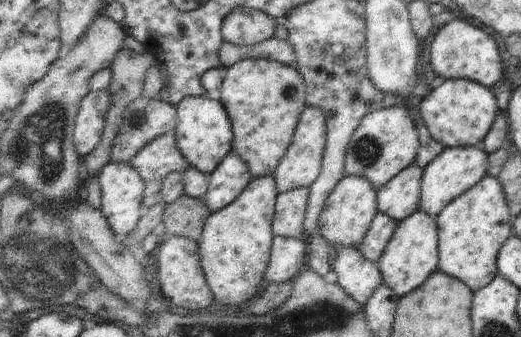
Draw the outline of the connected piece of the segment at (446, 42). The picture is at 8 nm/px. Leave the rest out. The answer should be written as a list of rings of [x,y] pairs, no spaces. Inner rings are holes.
[[[465,18],[454,19],[441,27],[431,44],[429,56],[435,76],[443,80],[467,79],[490,87],[502,78],[505,72],[493,37],[467,23]]]

